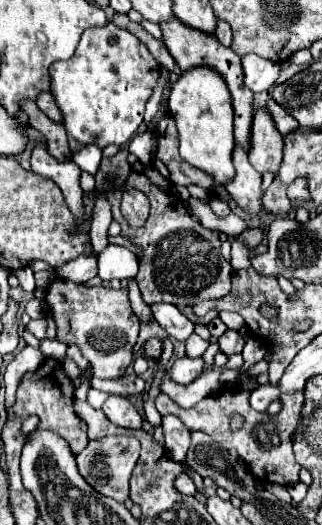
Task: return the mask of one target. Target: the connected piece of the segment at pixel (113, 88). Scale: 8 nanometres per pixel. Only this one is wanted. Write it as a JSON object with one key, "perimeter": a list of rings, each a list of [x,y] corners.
{"perimeter":[[[114,26],[84,30],[74,56],[52,66],[52,94],[64,114],[64,126],[80,144],[126,144],[144,120],[144,106],[156,86],[160,66],[148,48],[128,30]]]}

